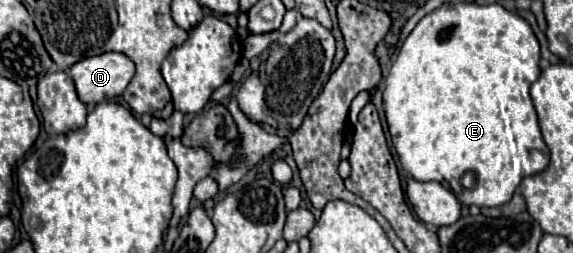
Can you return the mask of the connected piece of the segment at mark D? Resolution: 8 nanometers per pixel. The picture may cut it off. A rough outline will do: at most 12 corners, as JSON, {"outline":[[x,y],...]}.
{"outline":[[120,52],[82,58],[70,68],[86,106],[112,100],[134,76]]}

